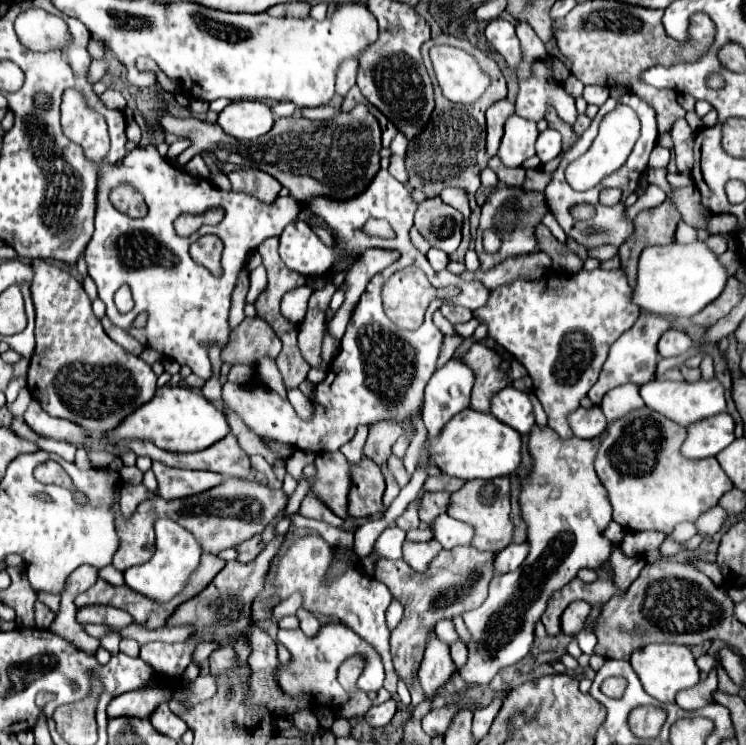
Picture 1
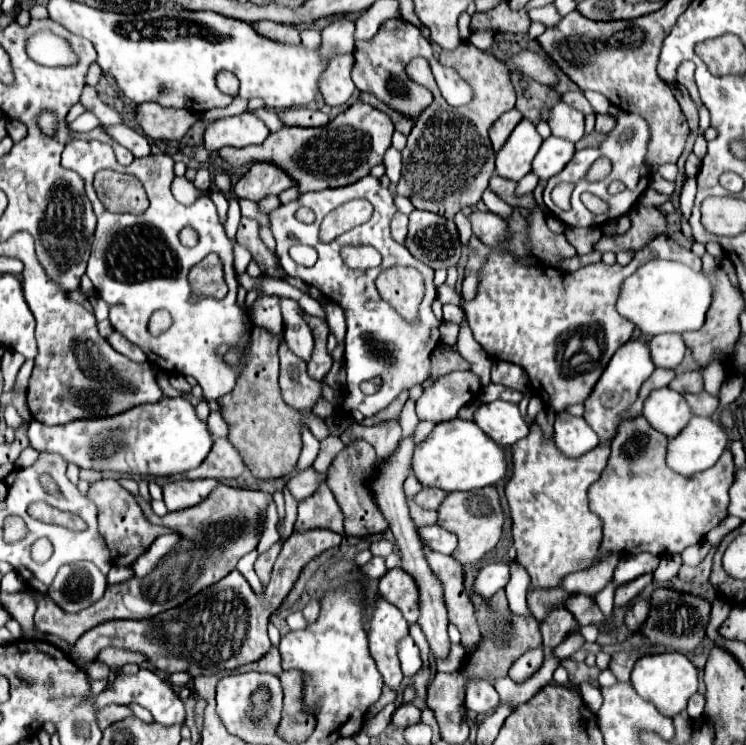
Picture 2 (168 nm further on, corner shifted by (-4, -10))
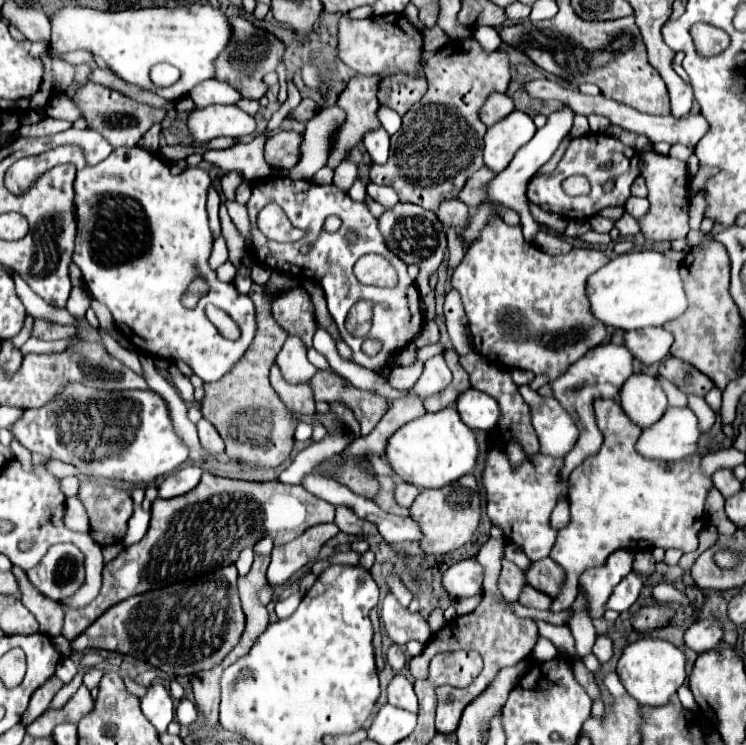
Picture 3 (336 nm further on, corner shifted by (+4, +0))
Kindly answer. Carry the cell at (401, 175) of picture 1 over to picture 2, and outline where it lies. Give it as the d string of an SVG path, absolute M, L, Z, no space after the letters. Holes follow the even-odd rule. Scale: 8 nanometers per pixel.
M389 148L389 150L385 152L383 166L385 166L385 174L389 176L389 180L391 180L393 184L397 184L397 182L399 182L399 176L401 176L401 154L399 154L399 150Z

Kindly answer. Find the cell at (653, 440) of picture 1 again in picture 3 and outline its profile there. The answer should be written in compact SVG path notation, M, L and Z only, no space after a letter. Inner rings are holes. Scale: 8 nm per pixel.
M597 400L595 402L595 416L597 416L597 426L601 428L605 440L601 450L587 458L581 466L577 466L569 480L571 480L571 490L569 490L569 506L571 506L571 522L559 530L557 542L551 550L551 558L559 562L565 572L567 580L557 598L553 598L551 610L565 610L571 608L575 596L577 596L577 580L583 570L595 568L605 564L607 556L615 550L651 550L651 548L679 548L683 552L693 552L697 548L697 532L707 524L705 518L705 500L709 496L709 490L713 488L711 476L707 476L701 468L701 456L695 454L683 462L659 462L651 458L639 456L635 450L635 444L639 440L639 434L643 428L633 424L629 416L623 412L621 404L617 400Z

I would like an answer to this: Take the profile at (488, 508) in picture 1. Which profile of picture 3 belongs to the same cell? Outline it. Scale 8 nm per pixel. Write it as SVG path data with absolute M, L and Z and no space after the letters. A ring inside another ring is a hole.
M473 474L459 478L457 482L439 488L439 490L423 490L419 498L411 504L411 518L419 522L423 530L421 548L427 554L447 554L471 540L481 520L481 496L477 490L477 480Z

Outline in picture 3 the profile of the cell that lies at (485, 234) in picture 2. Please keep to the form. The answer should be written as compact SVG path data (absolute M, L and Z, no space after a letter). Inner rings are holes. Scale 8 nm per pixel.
M451 198L451 200L441 202L437 216L445 226L453 224L459 230L463 230L467 226L467 220L469 220L469 208L463 202L459 202L459 198Z

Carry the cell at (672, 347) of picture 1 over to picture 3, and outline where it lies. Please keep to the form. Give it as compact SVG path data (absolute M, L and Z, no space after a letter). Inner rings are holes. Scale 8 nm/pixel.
M641 328L641 330L629 330L625 334L625 346L643 364L663 360L669 354L671 344L673 334L667 332L665 328Z

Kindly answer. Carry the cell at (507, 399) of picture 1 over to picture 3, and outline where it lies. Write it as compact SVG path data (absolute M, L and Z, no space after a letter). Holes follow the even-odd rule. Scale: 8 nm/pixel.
M475 388L465 390L457 398L457 410L459 410L461 420L473 430L491 432L495 424L499 426L499 418L501 418L499 404L495 402L495 398L483 394Z

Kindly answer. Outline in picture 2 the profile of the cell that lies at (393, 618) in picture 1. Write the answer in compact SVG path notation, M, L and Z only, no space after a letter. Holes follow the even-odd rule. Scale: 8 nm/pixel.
M407 636L403 642L399 642L399 660L401 660L401 670L403 670L405 678L411 678L421 668L421 664L423 664L421 654L411 636Z

